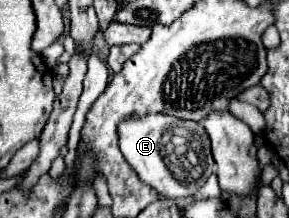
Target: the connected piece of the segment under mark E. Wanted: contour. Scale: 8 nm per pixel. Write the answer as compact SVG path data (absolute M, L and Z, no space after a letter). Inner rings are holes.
M151 116L143 120L125 120L119 124L119 148L137 172L139 180L165 198L189 198L215 170L211 144L199 122L179 120L171 116Z

